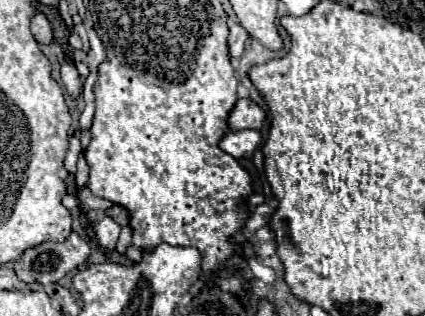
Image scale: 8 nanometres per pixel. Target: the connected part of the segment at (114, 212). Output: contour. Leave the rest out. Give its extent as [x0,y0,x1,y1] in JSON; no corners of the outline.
[106,205,129,226]

